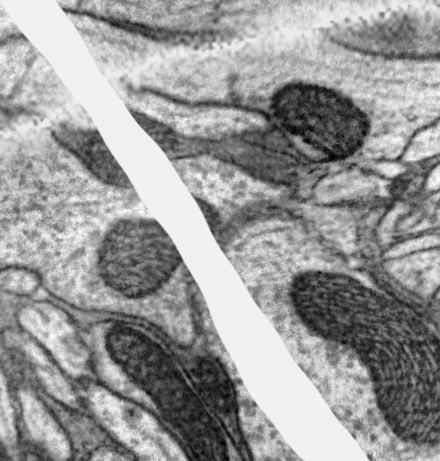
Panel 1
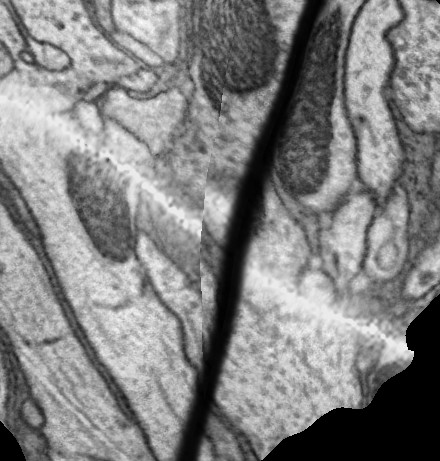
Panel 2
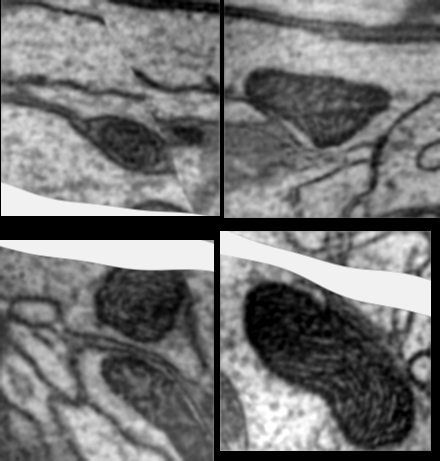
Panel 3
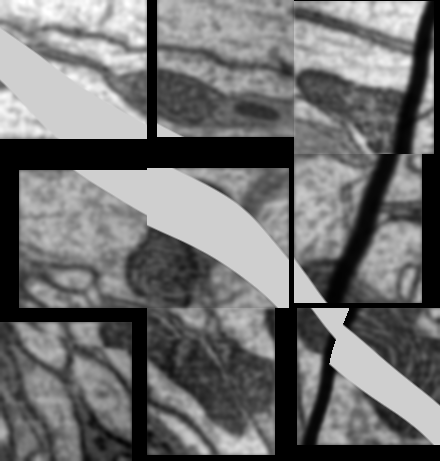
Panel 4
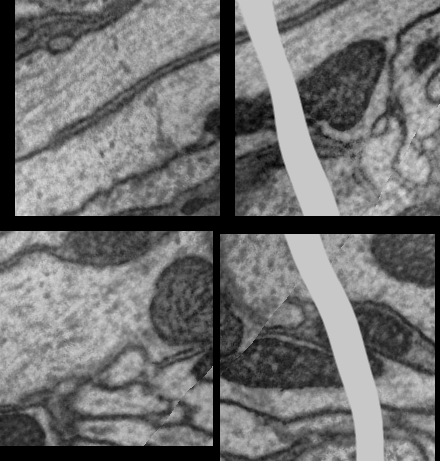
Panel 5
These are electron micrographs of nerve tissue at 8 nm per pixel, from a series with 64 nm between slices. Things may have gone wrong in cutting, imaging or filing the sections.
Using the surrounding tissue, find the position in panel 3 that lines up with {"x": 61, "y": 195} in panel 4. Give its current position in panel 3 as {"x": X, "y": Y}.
{"x": 43, "y": 166}

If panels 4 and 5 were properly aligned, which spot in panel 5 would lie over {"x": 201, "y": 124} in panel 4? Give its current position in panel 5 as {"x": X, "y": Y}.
{"x": 150, "y": 245}

